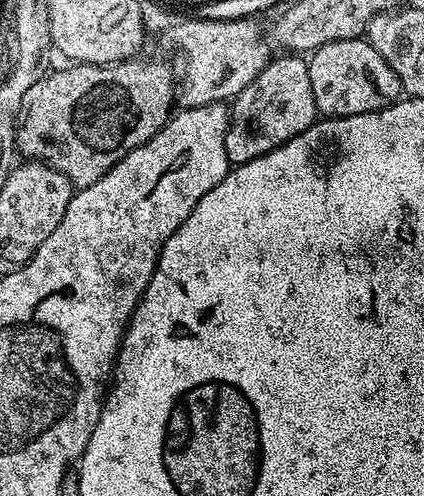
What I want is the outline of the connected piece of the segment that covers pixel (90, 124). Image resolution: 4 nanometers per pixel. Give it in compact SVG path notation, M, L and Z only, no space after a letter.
M130 60L128 62L110 62L107 66L86 66L84 64L66 65L66 70L57 70L54 74L46 73L35 84L31 84L31 88L27 88L27 96L23 96L23 113L19 119L17 127L16 149L25 153L26 159L34 162L43 162L46 166L55 168L59 172L63 172L63 176L67 176L67 180L74 186L80 188L83 186L93 186L95 180L102 178L110 168L115 164L119 164L119 160L123 160L127 156L127 152L131 152L135 148L139 148L143 144L147 144L147 140L151 140L158 134L169 121L171 111L175 106L175 74L168 70L161 62L137 62L141 60Z

